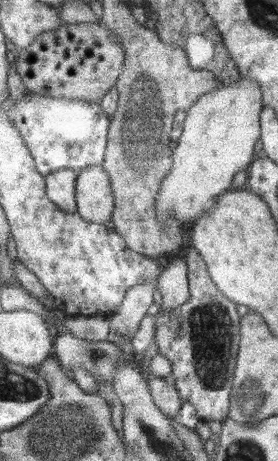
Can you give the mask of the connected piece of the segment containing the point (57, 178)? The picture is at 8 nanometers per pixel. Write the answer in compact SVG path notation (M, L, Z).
M60 170L47 175L50 199L64 211L79 213L78 195L79 173L74 170Z

